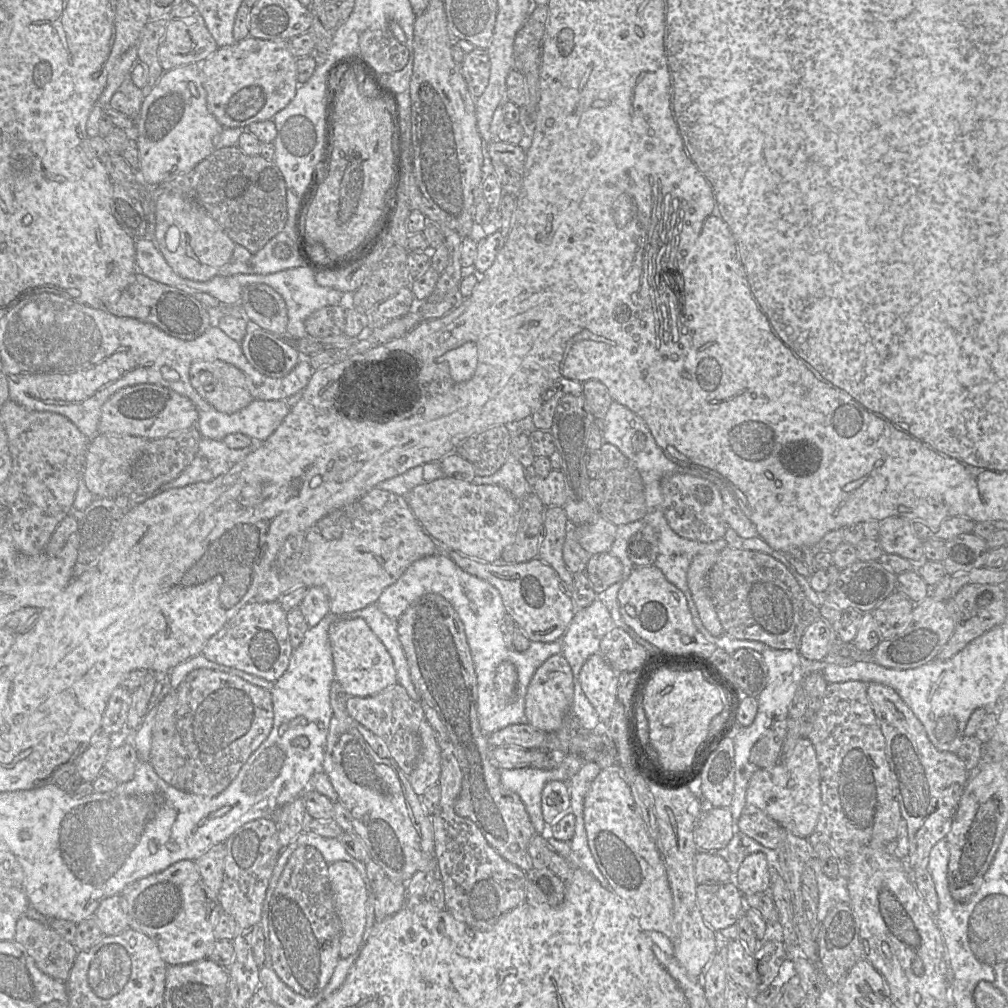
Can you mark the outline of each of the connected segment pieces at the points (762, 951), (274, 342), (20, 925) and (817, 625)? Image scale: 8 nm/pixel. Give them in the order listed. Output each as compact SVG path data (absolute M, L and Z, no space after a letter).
M761 940L754 954L760 976L759 992L764 991L778 975L782 963L787 959L782 941Z
M250 321L240 346L257 371L273 378L286 376L304 358L290 342Z
M23 915L17 921L15 941L27 950L42 972L67 981L79 951L51 926Z
M820 617L807 627L797 650L804 660L822 661L827 658L836 641L832 626Z

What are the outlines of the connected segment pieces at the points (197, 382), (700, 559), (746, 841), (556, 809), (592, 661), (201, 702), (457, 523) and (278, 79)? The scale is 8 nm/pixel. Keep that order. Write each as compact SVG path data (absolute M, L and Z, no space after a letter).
M194 361L189 378L196 392L219 412L237 412L254 400L245 374L224 361Z
M719 553L696 555L687 571L687 584L699 617L704 627L714 636L724 634L708 588L708 574L717 561L718 555Z
M736 832L725 848L719 850L703 850L702 848L697 847L697 853L708 852L722 857L728 863L735 878L741 863L748 854L755 852L763 852L766 854L767 849L768 848L762 846L745 834Z
M560 780L546 783L542 791L541 805L547 824L552 824L565 813L569 813L571 797L567 783Z
M599 654L590 656L579 673L579 684L599 718L608 722L617 699L619 674Z
M207 668L191 671L176 692L174 749L184 759L183 791L216 796L269 736L274 722L271 692L238 676Z
M443 477L417 485L405 495L405 500L434 541L470 558L500 563L503 551L515 539L520 504L499 486L476 485Z
M249 36L231 46L218 48L201 63L210 112L224 128L247 127L254 122L271 120L291 102L299 87L296 60L288 49L288 41L269 41Z

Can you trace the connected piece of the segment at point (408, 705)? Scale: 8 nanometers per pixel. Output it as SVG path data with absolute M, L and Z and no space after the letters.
M396 683L373 696L349 696L346 710L354 720L387 744L392 759L406 776L413 772L421 748L420 726L426 717L421 703L410 698L401 684Z

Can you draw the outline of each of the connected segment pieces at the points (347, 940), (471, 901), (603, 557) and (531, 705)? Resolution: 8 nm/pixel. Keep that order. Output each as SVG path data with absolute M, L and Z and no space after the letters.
M348 861L328 866L333 903L342 927L340 958L353 955L362 941L366 926L365 884L360 873Z
M445 728L447 745L441 750L440 803L431 816L434 851L444 886L445 905L459 922L473 929L486 930L502 916L526 903L526 872L503 858L487 842L470 819L455 812L462 786L462 771Z
M610 552L591 556L585 572L598 595L621 581L622 573L623 565Z
M563 655L547 659L534 673L525 694L526 723L545 732L558 732L566 725L574 698L574 675Z

